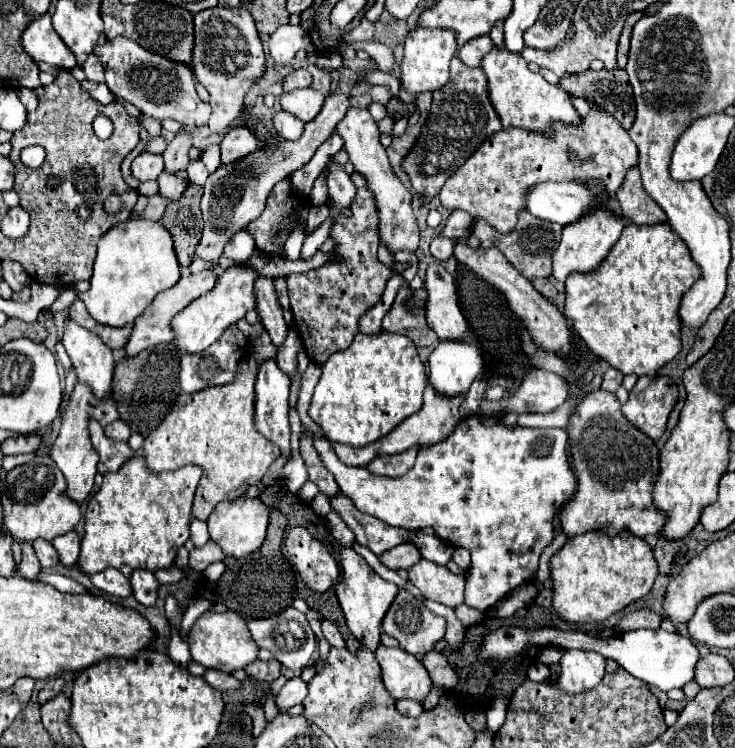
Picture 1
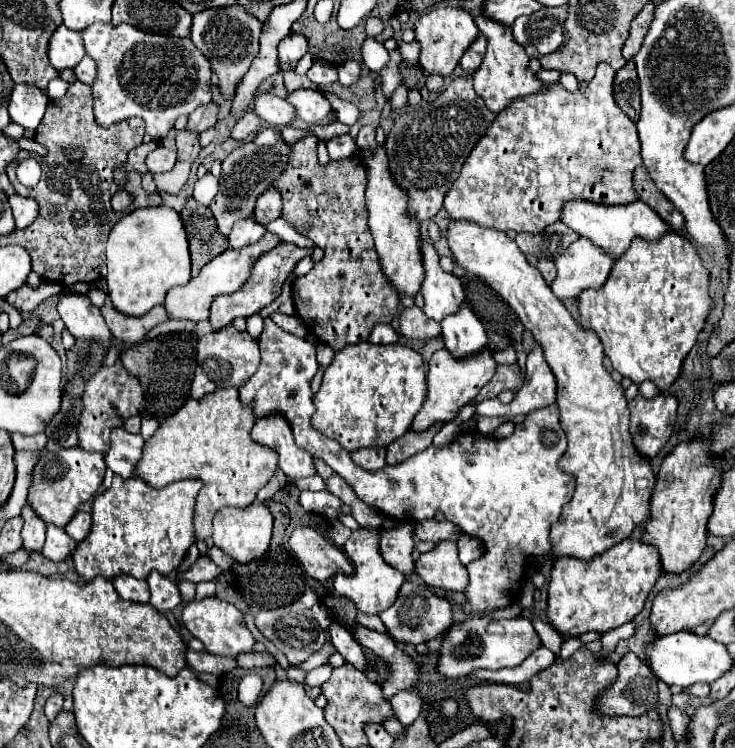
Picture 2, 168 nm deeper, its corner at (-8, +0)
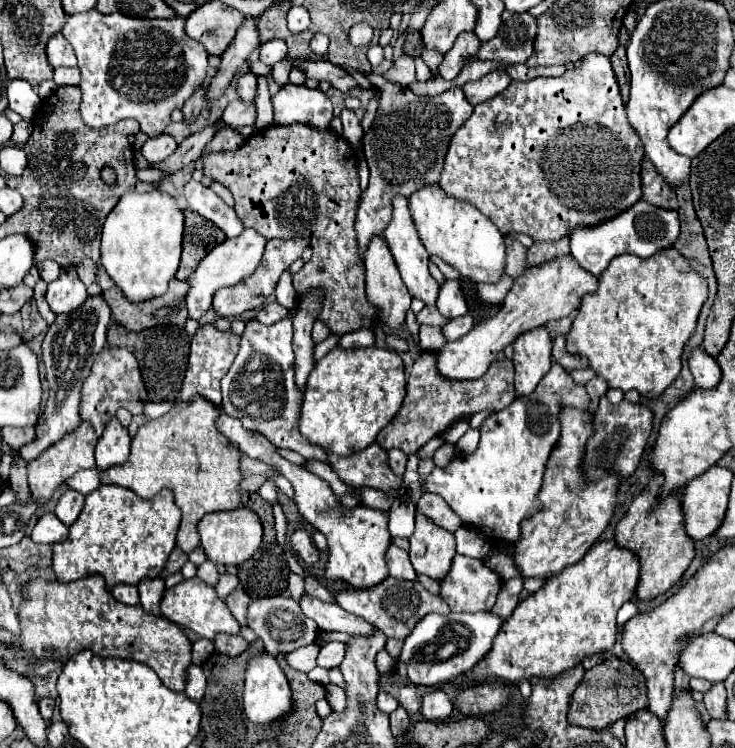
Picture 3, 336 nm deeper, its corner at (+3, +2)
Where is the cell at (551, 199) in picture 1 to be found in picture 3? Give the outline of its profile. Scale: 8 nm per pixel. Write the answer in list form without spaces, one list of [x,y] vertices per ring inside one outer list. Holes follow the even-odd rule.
[[[637,202],[629,210],[599,222],[599,226],[577,226],[571,236],[571,254],[573,258],[591,274],[601,276],[609,262],[619,254],[635,254],[641,258],[653,256],[657,250],[669,248],[679,236],[679,216],[675,210],[663,210],[649,202]]]

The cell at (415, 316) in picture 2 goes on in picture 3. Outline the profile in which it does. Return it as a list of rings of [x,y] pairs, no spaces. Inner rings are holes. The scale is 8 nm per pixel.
[[[425,306],[419,314],[415,314],[415,318],[417,318],[417,324],[419,326],[443,326],[443,324],[447,324],[447,320],[437,312],[437,308],[435,306]]]

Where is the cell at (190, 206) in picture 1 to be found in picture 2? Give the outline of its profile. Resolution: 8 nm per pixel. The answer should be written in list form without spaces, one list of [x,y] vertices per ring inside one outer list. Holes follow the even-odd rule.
[[[190,198],[180,214],[190,242],[192,276],[196,276],[204,264],[228,248],[228,238],[220,236],[212,210],[196,204],[196,200]]]

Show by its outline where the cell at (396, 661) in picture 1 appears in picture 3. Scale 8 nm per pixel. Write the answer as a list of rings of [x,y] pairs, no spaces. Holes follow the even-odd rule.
[[[303,596],[301,610],[305,616],[313,618],[321,630],[337,630],[349,636],[365,636],[365,638],[375,634],[375,628],[369,622],[341,610],[341,606],[337,604],[327,604],[317,598]]]

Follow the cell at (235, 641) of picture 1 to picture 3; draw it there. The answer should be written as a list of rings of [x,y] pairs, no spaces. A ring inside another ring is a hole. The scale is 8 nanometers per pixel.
[[[197,578],[183,580],[175,588],[167,588],[165,596],[161,600],[161,614],[167,620],[193,630],[195,634],[199,634],[201,638],[207,638],[207,640],[215,640],[215,636],[221,632],[233,636],[233,634],[239,634],[239,630],[241,630],[239,622],[231,616],[227,604],[217,596],[215,588],[205,582],[199,582]]]

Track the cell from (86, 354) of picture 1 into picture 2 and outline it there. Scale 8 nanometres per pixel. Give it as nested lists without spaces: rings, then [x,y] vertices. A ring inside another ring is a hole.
[[[62,294],[58,300],[58,314],[76,338],[92,338],[110,346],[112,334],[102,318],[102,312],[88,300],[86,294]]]

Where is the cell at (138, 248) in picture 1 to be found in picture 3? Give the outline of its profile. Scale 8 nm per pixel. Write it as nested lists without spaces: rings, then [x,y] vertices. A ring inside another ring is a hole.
[[[159,190],[125,194],[103,224],[101,264],[129,302],[145,302],[165,294],[167,284],[179,268],[181,240],[183,214],[169,194]]]

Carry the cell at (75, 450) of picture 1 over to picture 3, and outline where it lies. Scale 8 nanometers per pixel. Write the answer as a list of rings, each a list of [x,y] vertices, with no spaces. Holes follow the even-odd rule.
[[[105,348],[97,356],[91,374],[83,382],[79,416],[83,422],[89,422],[93,426],[95,434],[103,434],[105,424],[115,416],[119,408],[127,408],[131,414],[141,414],[145,402],[147,402],[147,390],[141,380],[141,370],[135,356],[125,348]]]

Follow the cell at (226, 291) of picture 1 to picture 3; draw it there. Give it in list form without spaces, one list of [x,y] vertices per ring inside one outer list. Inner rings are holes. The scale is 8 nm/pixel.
[[[269,240],[265,246],[261,264],[249,278],[241,280],[237,286],[217,290],[217,294],[213,296],[213,310],[217,312],[217,316],[231,318],[231,316],[241,316],[247,310],[259,308],[275,292],[275,284],[277,284],[279,276],[283,274],[283,270],[287,270],[297,258],[301,258],[301,252],[307,244],[309,244],[307,240]]]

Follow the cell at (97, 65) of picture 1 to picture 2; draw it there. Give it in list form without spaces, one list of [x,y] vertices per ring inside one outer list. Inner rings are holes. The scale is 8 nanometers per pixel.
[[[84,56],[82,62],[74,68],[74,76],[76,76],[76,80],[80,80],[84,84],[92,84],[96,78],[96,64],[92,64],[92,58]]]

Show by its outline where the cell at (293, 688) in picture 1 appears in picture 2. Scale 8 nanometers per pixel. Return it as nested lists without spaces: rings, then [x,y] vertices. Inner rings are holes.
[[[322,664],[322,666],[318,666],[318,668],[314,668],[312,672],[308,672],[308,678],[306,678],[306,684],[308,686],[322,686],[328,678],[330,678],[330,674],[332,674],[332,666],[330,664]]]

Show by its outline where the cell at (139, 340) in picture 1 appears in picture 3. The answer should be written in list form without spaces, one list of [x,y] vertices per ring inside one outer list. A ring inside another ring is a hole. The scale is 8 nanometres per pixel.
[[[245,228],[245,232],[237,238],[229,238],[225,242],[221,242],[219,246],[215,246],[205,258],[203,262],[197,266],[197,270],[187,278],[189,282],[189,292],[185,294],[185,308],[189,312],[189,318],[199,320],[209,308],[211,308],[211,298],[219,288],[225,286],[235,286],[239,284],[243,278],[247,278],[249,274],[255,272],[255,268],[261,262],[263,256],[263,248],[265,248],[265,238],[261,234],[257,234],[257,230],[253,228]]]

